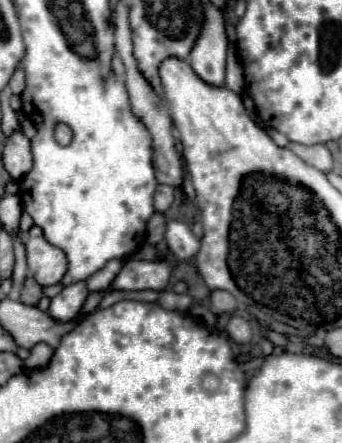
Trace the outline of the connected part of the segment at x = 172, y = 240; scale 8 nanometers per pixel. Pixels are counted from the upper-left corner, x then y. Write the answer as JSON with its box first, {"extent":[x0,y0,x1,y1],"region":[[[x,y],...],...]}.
{"extent":[165,220,201,260],"region":[[[173,220],[167,224],[165,242],[177,260],[193,260],[201,246],[199,238],[195,238],[195,234],[191,232],[189,224],[179,222],[179,220]]]}

